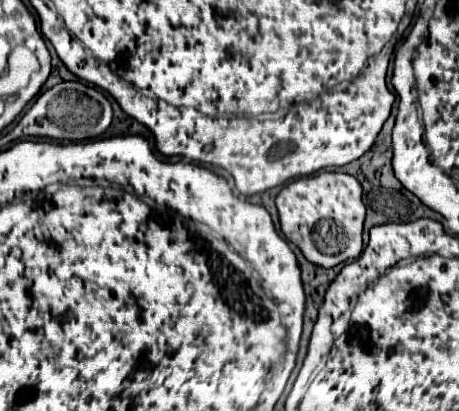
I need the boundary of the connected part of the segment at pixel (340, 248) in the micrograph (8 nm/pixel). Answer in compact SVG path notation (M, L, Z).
M318 172L314 176L298 178L282 188L282 192L276 196L276 206L278 206L280 226L286 240L296 244L312 264L332 268L340 262L354 260L360 256L366 208L362 202L362 186L354 176L344 174L344 172Z

